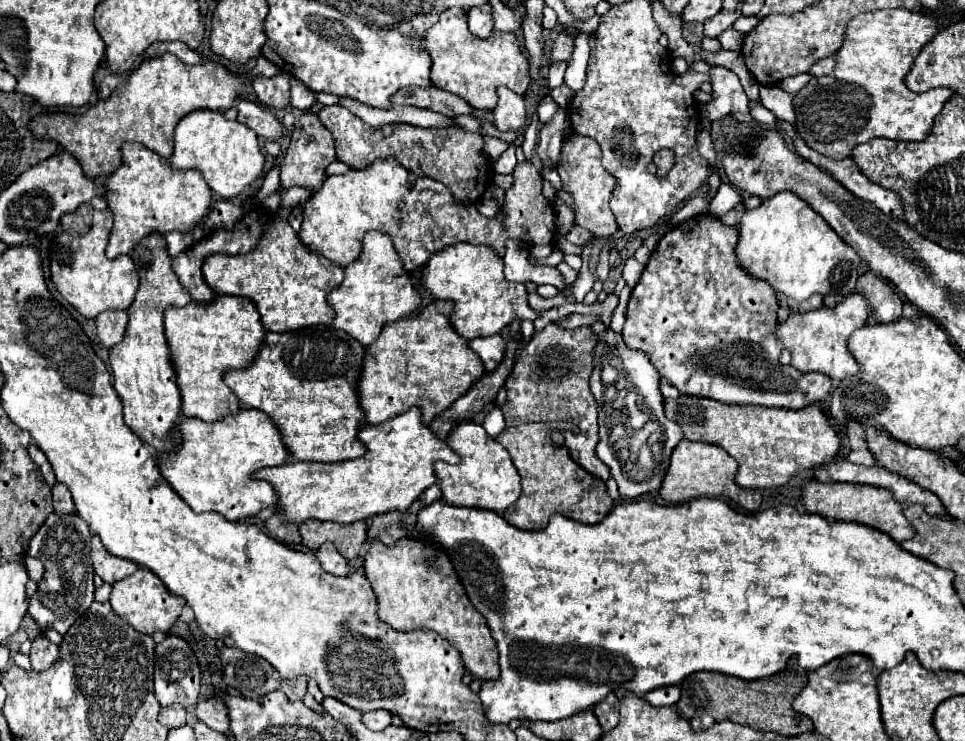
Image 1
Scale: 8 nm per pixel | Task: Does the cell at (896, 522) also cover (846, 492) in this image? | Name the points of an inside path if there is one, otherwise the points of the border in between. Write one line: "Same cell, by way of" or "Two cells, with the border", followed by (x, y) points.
Same cell, by way of (897, 520), (878, 515), (870, 508)

